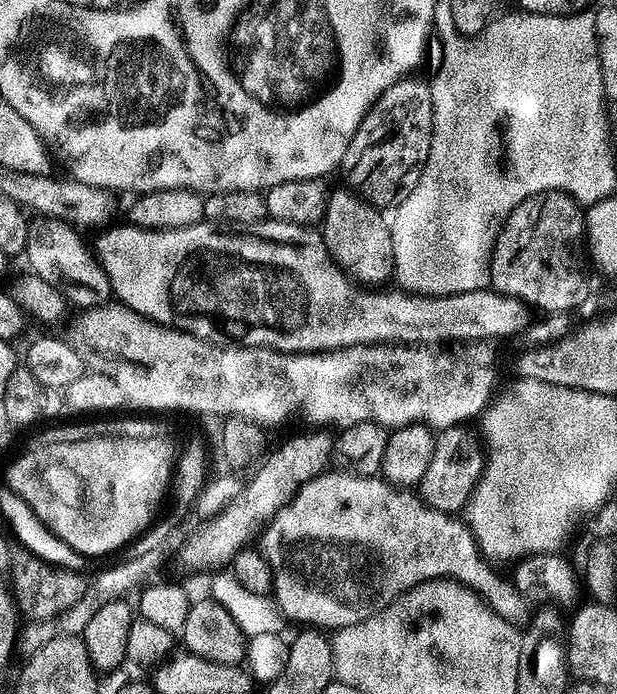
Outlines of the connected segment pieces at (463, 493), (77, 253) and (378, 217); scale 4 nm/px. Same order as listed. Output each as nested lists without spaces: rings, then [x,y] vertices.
[[[471,427],[446,428],[436,436],[436,450],[430,470],[418,485],[419,495],[423,496],[425,503],[449,514],[460,514],[467,509],[486,467],[486,451],[480,445],[479,438],[468,428]]]
[[[50,218],[42,223],[40,234],[29,235],[24,251],[31,273],[58,289],[65,301],[77,304],[80,310],[104,307],[111,299],[112,288],[95,255],[84,248],[77,234],[79,231],[59,219]]]
[[[343,187],[328,193],[322,221],[324,244],[336,260],[336,265],[353,280],[364,286],[383,285],[380,283],[394,272],[394,246],[389,221],[381,209],[368,203],[359,192]]]

